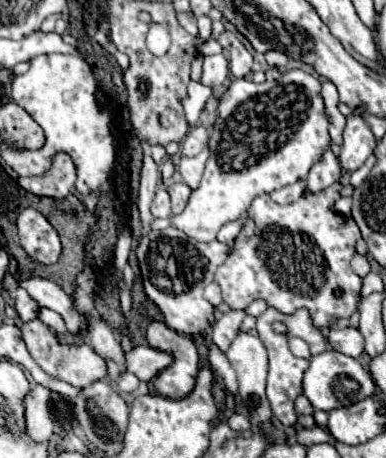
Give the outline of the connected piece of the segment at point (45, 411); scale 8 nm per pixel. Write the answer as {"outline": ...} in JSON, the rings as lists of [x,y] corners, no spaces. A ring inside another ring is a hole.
{"outline":[[[37,384],[25,398],[25,418],[27,432],[35,442],[47,442],[53,434],[53,420],[49,410],[51,390]]]}

